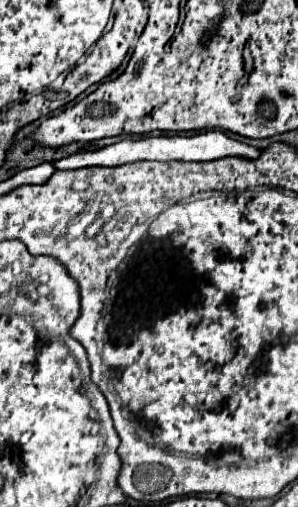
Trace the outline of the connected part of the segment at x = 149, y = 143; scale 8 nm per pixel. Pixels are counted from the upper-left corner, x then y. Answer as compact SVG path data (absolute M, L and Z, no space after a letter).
M204 131L204 133L196 133L196 135L160 135L160 137L140 137L140 139L124 139L118 141L114 145L96 149L96 151L80 151L68 157L62 157L58 161L52 161L54 169L60 171L68 171L68 169L82 169L82 167L116 167L116 165L124 165L124 163L134 163L134 161L142 161L142 159L150 159L150 161L210 161L210 159L222 159L222 157L244 157L244 159L258 159L260 157L260 149L240 143L236 139L230 139L226 133L222 131Z

